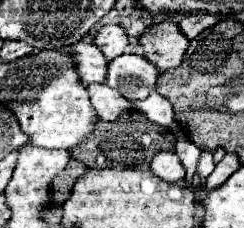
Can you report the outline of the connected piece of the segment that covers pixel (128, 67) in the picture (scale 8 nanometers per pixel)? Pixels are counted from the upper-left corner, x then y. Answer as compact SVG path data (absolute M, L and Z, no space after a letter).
M122 54L114 60L110 60L110 64L108 64L108 86L116 88L128 100L144 100L152 90L156 90L158 78L160 78L160 70L144 56Z

